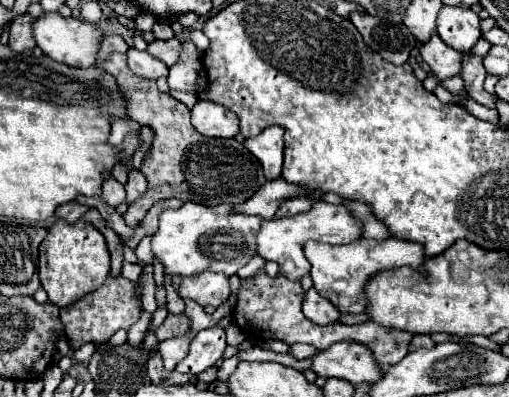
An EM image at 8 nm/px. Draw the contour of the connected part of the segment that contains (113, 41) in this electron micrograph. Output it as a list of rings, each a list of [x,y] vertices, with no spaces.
[[[105,36],[101,42],[101,52],[99,52],[99,60],[103,60],[107,54],[111,52],[127,52],[129,46],[125,44],[125,40],[121,36]]]

